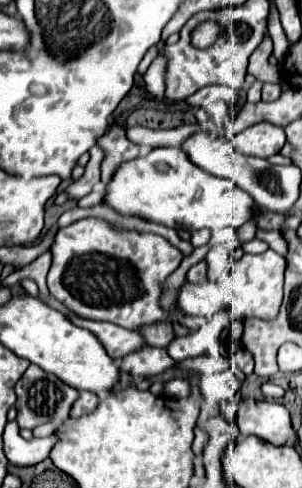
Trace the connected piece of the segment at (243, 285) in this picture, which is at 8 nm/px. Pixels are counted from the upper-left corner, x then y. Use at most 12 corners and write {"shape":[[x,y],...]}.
{"shape":[[244,255],[214,283],[182,285],[186,315],[274,319],[286,259]]}

